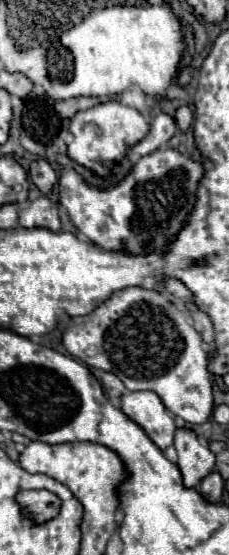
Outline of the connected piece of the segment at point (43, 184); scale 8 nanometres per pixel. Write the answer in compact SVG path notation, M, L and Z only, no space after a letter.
M33 160L29 166L29 176L43 194L49 194L57 184L57 174L47 160Z

